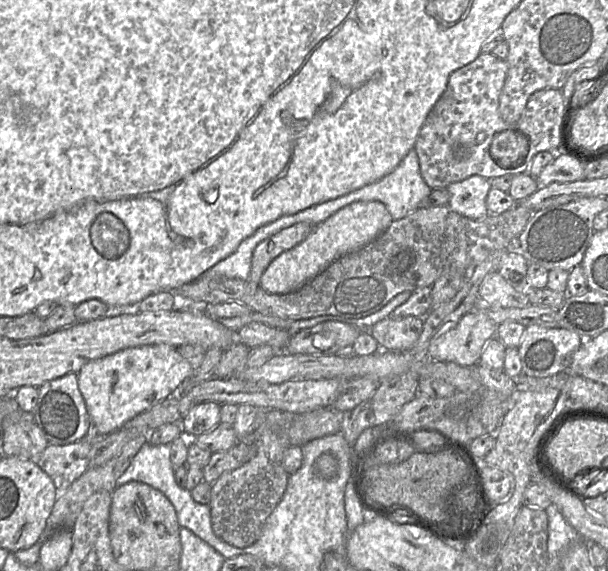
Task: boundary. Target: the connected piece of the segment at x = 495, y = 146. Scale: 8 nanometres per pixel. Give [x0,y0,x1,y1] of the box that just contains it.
[490,130,528,169]

